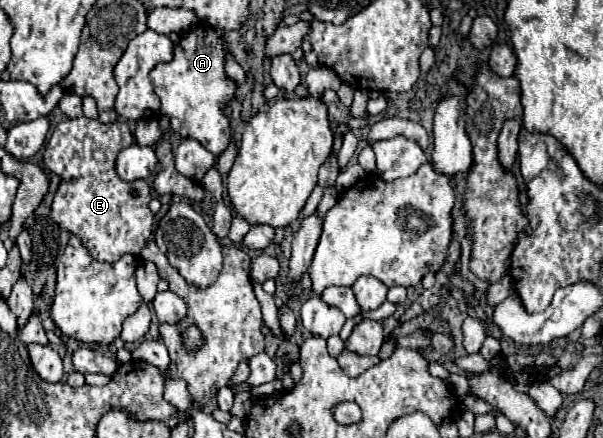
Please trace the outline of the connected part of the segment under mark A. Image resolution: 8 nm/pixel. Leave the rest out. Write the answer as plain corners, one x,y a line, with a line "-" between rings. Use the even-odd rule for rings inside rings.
196,23
174,43
172,61
158,63
158,67
150,71
156,95
162,101
160,113
170,119
170,129
174,133
188,131
190,139
200,141
214,155
220,155
232,139
230,119
224,115
224,107
234,99
236,83
228,79
224,71
226,55
228,45
224,37
214,27

